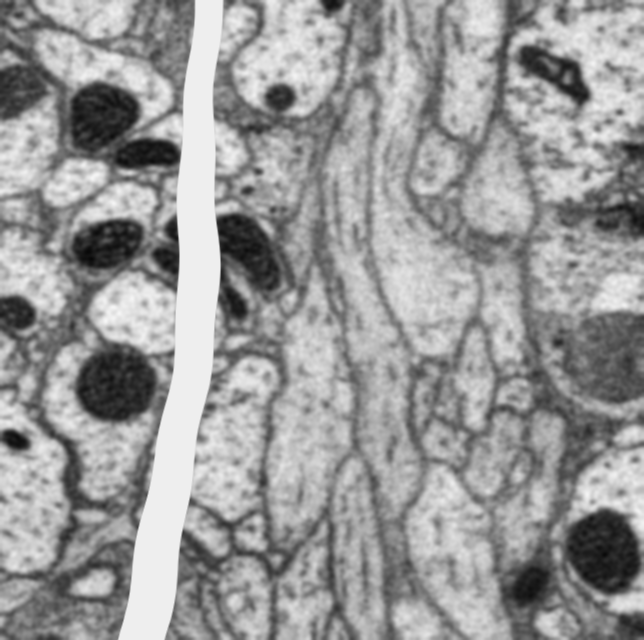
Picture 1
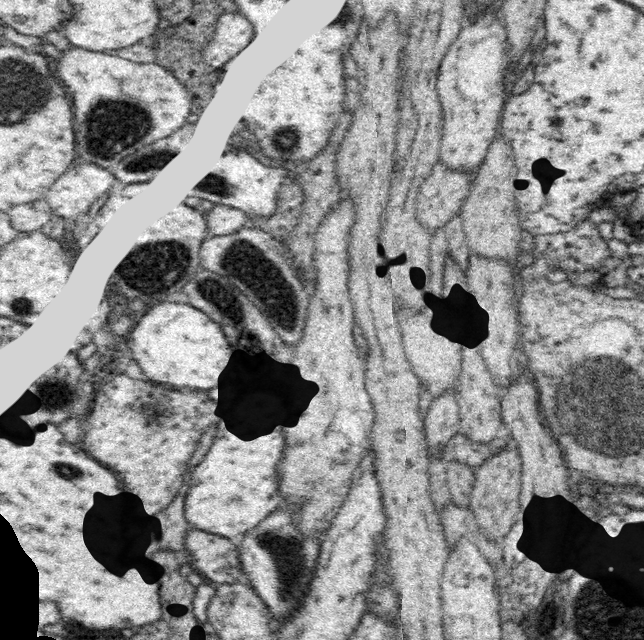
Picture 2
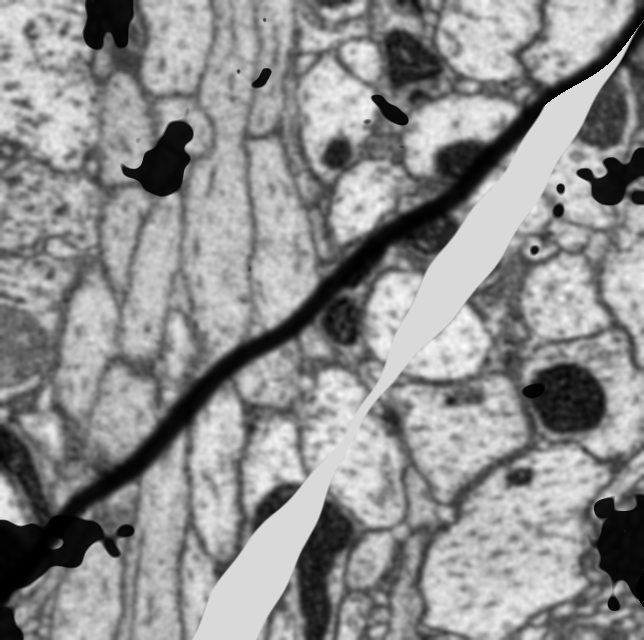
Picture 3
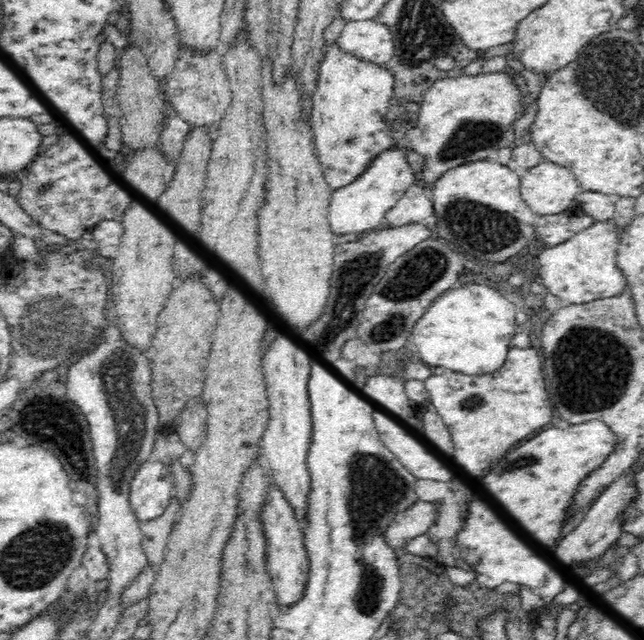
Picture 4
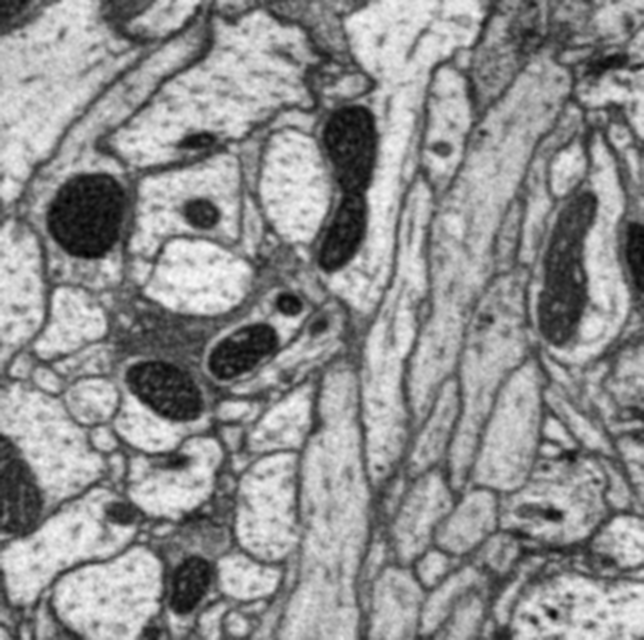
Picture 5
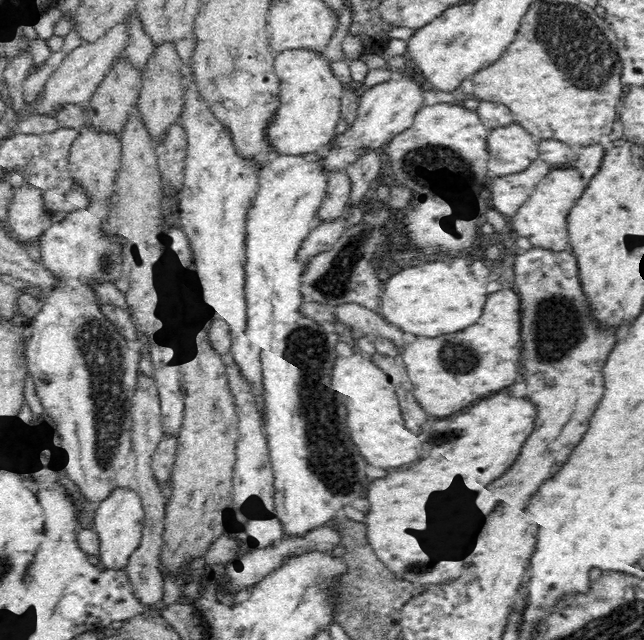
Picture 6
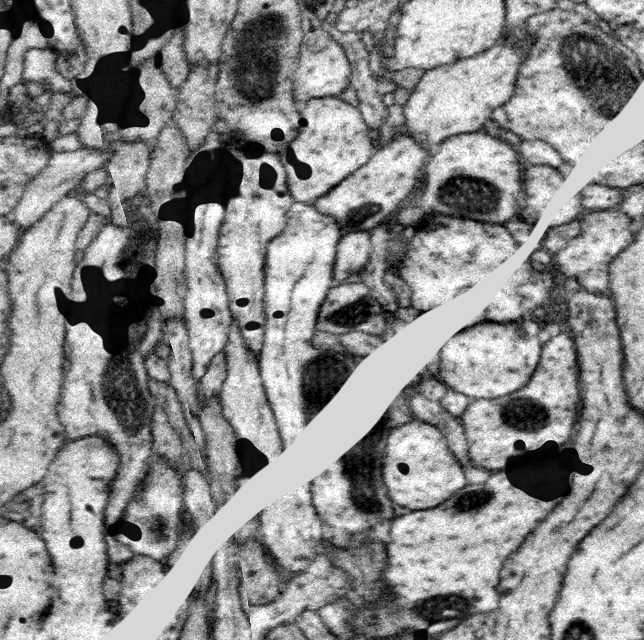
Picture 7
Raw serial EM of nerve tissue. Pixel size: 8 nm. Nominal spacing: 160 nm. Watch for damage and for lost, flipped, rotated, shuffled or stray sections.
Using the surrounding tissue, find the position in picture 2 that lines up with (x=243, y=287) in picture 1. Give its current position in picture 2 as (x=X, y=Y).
(x=251, y=314)

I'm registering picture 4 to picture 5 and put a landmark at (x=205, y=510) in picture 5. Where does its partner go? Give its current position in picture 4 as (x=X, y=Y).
(x=413, y=110)

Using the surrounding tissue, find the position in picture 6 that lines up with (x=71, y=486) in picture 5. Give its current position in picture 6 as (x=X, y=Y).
(x=505, y=58)

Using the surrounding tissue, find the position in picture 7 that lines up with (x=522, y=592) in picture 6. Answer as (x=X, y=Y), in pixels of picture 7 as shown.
(x=556, y=629)

